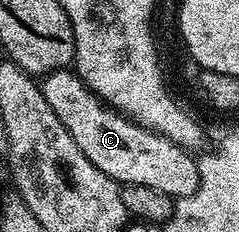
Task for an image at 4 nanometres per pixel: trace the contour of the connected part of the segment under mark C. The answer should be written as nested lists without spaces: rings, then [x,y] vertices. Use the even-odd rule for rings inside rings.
[[[72,70],[49,72],[39,81],[42,94],[66,126],[70,138],[78,142],[78,150],[117,184],[137,184],[173,198],[189,196],[198,190],[200,165],[189,149],[180,148],[170,138],[152,132],[129,120],[122,112],[108,107],[88,89]]]

